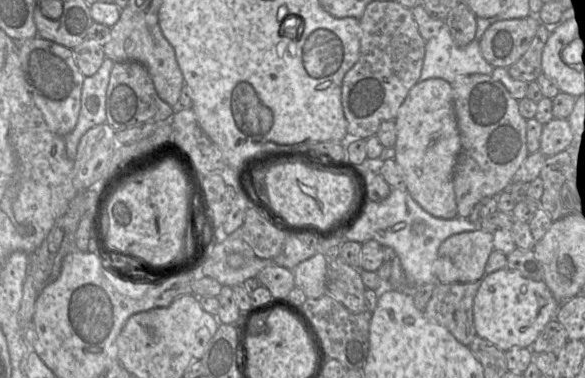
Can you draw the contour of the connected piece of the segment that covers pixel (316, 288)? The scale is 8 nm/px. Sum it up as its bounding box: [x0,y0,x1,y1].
[292,252,328,299]

